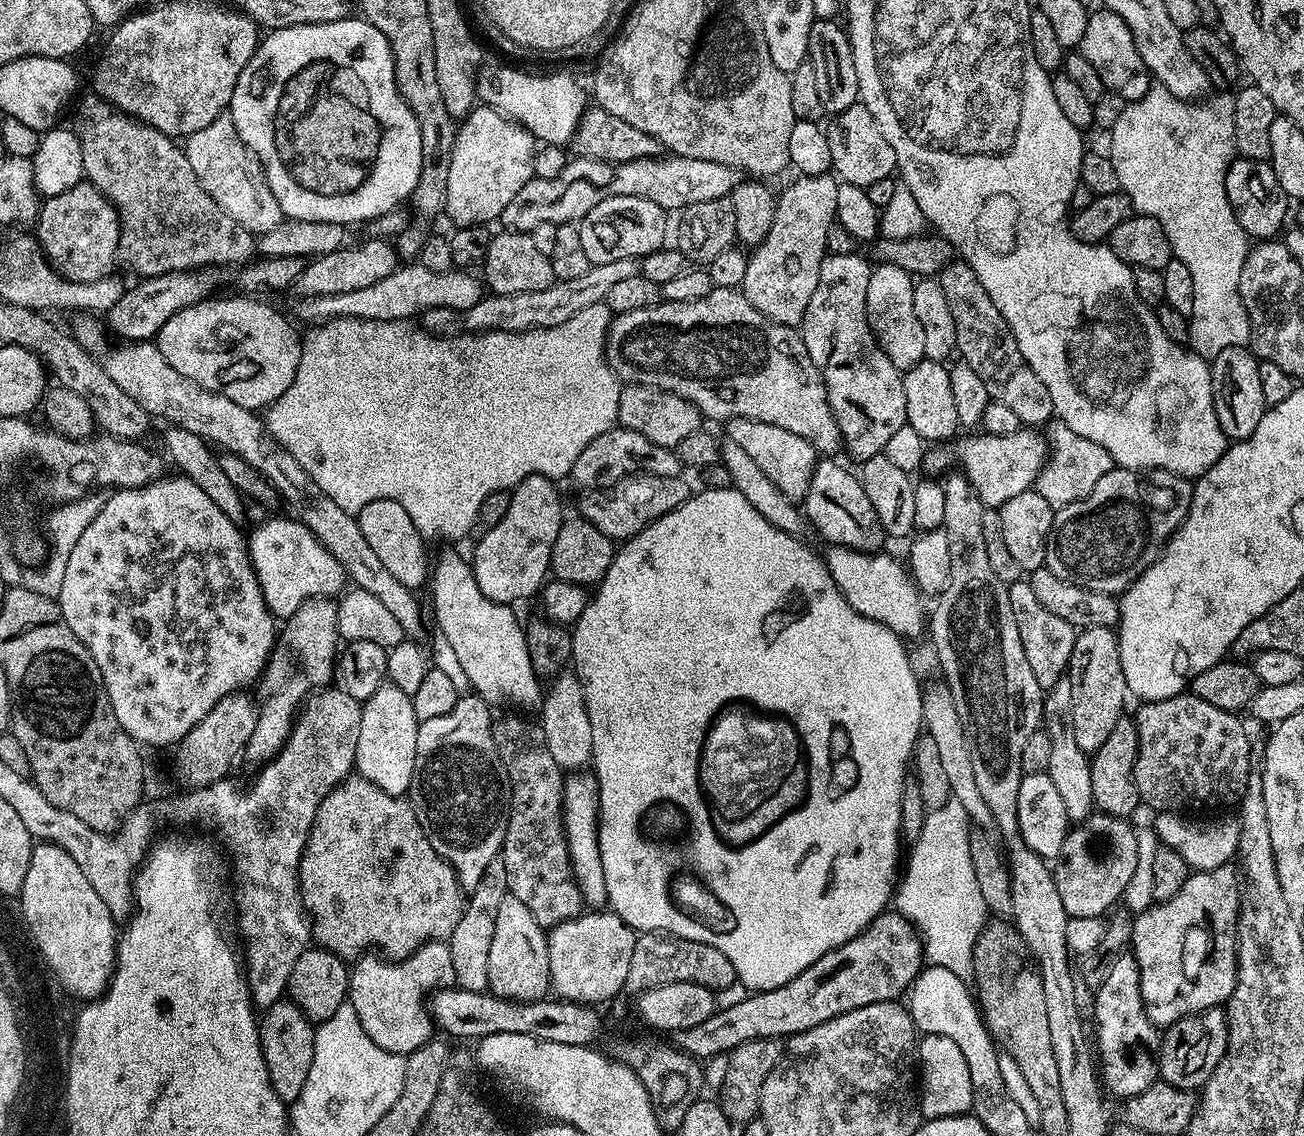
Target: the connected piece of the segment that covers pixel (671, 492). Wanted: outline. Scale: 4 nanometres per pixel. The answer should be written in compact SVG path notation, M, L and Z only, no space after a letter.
M649 472L627 476L603 490L585 491L578 512L613 542L623 542L688 500L690 489L684 479L683 475L655 476Z

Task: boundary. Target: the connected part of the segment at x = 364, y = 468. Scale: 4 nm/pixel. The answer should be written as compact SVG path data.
M607 303L586 306L586 310L580 310L578 314L574 314L574 318L560 325L560 341L552 340L553 329L527 328L525 331L528 336L540 336L540 340L520 340L520 348L500 348L500 344L496 344L496 340L492 340L487 332L438 336L419 327L408 328L412 326L399 320L363 320L349 316L325 320L309 327L312 329L308 333L303 333L294 382L290 382L290 390L286 390L282 398L275 400L266 409L268 435L277 440L300 463L302 470L310 474L318 490L322 490L326 498L338 502L342 510L359 514L370 502L393 500L398 502L398 506L404 507L406 514L410 514L410 522L414 522L425 541L460 540L471 533L478 506L482 506L482 502L486 502L490 494L507 492L531 476L544 476L553 482L559 481L559 476L567 477L572 471L576 456L582 454L582 450L586 450L586 446L594 442L594 438L617 427L616 415L622 384L605 359L606 333L613 315Z

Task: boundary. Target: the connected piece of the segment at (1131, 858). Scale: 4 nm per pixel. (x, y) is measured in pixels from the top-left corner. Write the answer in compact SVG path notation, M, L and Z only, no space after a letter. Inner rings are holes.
M1093 814L1075 826L1069 827L1065 841L1062 842L1061 850L1054 859L1054 875L1058 886L1058 898L1062 898L1062 906L1069 918L1101 917L1116 904L1114 903L1115 900L1117 902L1123 897L1127 882L1134 875L1138 858L1136 830L1128 823L1127 819L1119 816Z

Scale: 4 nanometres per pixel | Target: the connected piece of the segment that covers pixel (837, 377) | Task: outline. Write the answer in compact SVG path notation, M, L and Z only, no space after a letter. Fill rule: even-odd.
M856 252L825 255L818 272L818 286L814 286L804 319L798 325L806 354L810 354L824 379L843 447L846 452L848 448L856 462L881 455L888 440L908 422L901 369L886 358L868 324L866 286L872 270L873 265Z

